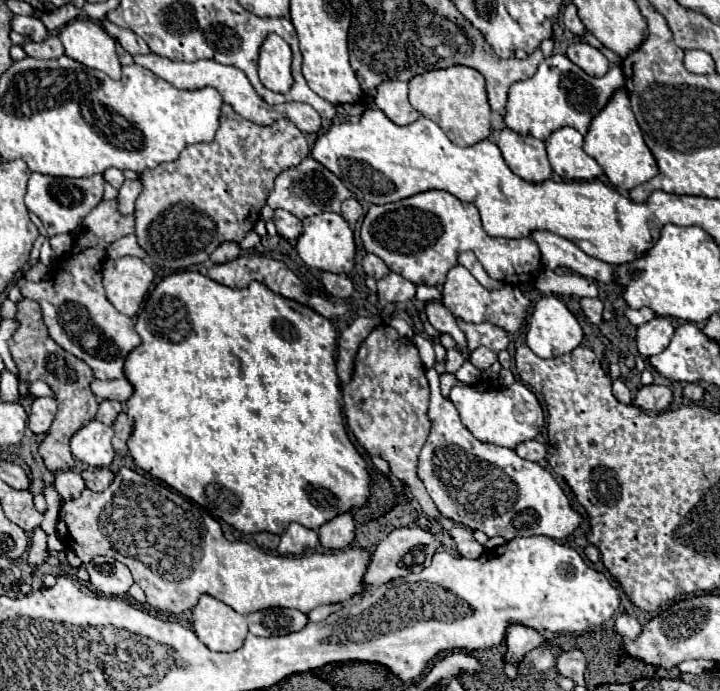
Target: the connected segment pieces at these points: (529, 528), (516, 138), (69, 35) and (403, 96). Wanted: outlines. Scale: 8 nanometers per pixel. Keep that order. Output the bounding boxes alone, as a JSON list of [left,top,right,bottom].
[[418,370,580,540],[498,128,552,182],[58,18,120,80],[374,80,420,126]]

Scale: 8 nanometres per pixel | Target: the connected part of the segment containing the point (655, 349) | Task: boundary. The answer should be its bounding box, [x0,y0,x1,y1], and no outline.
[636,316,674,358]

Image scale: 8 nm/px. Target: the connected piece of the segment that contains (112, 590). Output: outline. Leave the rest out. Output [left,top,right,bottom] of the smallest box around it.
[86,556,134,596]

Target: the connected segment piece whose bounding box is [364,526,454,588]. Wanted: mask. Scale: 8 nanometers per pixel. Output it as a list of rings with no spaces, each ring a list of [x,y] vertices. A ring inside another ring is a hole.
[[[396,528],[392,530],[378,546],[376,550],[372,552],[370,556],[370,564],[366,568],[366,574],[364,574],[364,588],[370,588],[370,586],[382,586],[394,578],[400,578],[400,576],[408,576],[410,572],[420,572],[424,570],[436,548],[438,546],[448,546],[452,548],[454,546],[454,540],[446,534],[446,532],[440,532],[438,536],[436,534],[430,534],[428,530],[422,530],[422,528]]]

